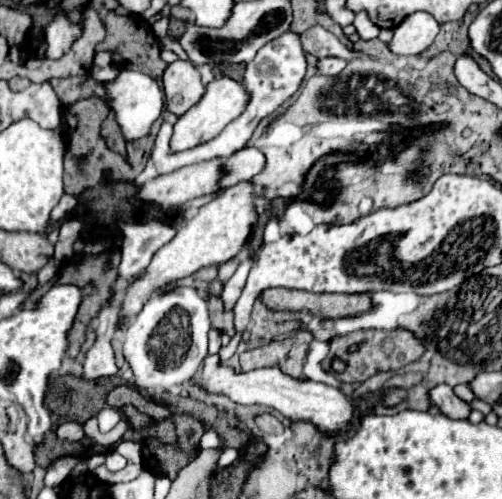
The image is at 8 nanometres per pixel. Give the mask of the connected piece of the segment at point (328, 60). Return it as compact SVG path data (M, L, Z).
M325 57L317 61L317 73L319 75L339 75L343 71L343 67L347 65L347 61L337 59L337 57Z

